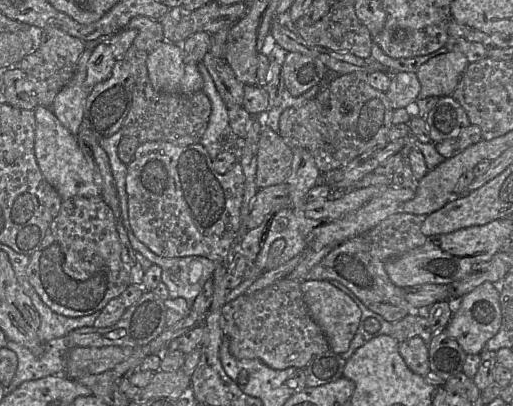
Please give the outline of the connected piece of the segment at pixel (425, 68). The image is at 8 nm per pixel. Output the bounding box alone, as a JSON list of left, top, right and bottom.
[416,51,468,99]

